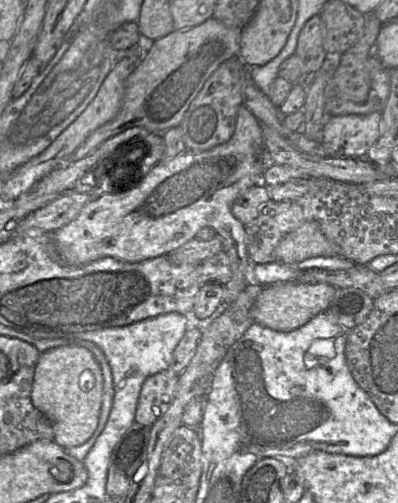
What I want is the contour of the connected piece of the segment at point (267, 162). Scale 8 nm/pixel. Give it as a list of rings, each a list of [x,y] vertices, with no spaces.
[[[243,104],[237,114],[234,133],[226,143],[209,150],[187,149],[170,160],[160,161],[136,185],[93,198],[74,221],[55,232],[57,249],[63,259],[73,265],[87,264],[104,257],[140,262],[168,255],[196,238],[203,228],[211,227],[224,240],[224,251],[231,259],[233,278],[224,285],[226,289],[223,306],[228,306],[250,284],[258,284],[254,279],[256,264],[252,264],[248,251],[246,225],[234,216],[233,205],[251,187],[265,185],[264,172],[272,165],[272,158],[265,147],[262,124]]]

